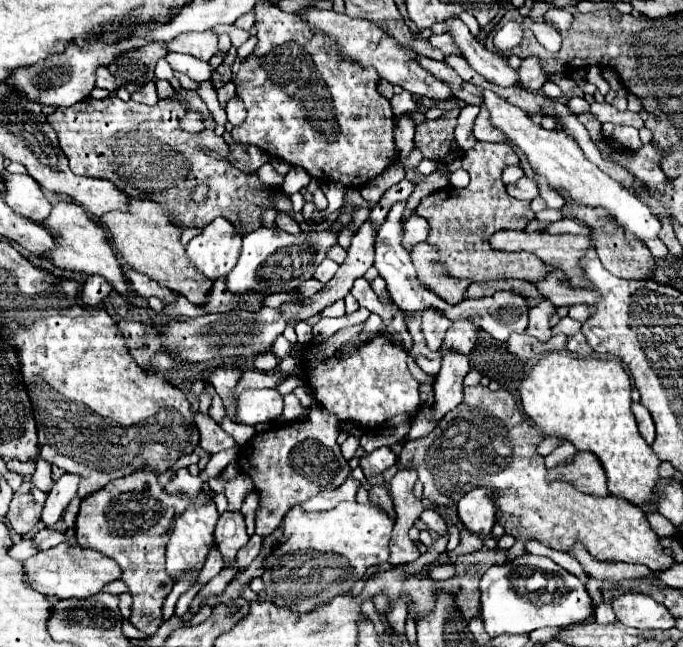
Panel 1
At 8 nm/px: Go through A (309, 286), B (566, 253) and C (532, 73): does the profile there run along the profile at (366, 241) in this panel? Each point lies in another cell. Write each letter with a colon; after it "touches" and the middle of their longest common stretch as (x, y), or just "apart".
A: touches (312, 295)
B: apart
C: apart

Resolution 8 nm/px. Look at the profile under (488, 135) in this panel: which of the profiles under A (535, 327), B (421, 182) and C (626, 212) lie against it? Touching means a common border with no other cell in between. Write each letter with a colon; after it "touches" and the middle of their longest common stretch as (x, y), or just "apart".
A: apart
B: apart
C: touches (496, 126)

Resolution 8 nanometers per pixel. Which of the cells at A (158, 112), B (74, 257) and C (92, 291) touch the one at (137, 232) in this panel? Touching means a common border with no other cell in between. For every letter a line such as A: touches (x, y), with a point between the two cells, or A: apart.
A: touches (159, 204)
B: touches (111, 241)
C: apart

